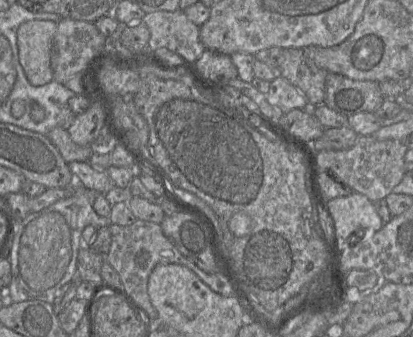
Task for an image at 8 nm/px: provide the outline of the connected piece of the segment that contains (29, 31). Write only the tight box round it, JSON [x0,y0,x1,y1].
[18,20,57,86]

